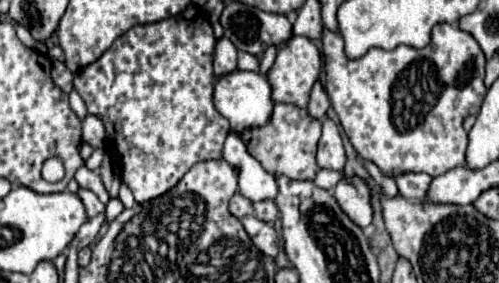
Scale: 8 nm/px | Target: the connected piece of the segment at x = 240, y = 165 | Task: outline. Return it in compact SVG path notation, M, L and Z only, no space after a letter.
M230 133L226 137L222 155L238 171L238 185L244 197L248 197L250 201L264 201L276 197L276 177L262 169L262 165L246 151L246 145L238 135Z

